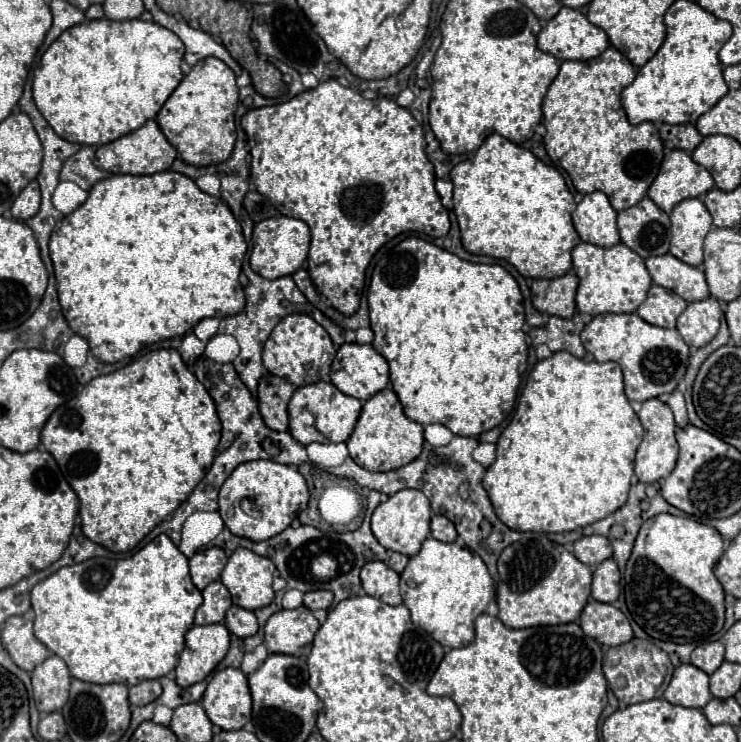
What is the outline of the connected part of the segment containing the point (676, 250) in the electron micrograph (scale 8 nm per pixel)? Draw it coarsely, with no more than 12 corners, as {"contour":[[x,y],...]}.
{"contour":[[685,199],[671,211],[671,255],[703,263],[711,215]]}

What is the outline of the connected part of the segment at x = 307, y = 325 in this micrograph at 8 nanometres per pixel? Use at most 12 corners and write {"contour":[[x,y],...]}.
{"contour":[[309,315],[283,317],[263,365],[297,387],[329,373],[335,345]]}

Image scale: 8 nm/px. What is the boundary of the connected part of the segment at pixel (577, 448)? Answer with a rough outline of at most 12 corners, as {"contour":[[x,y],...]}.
{"contour":[[539,361],[483,477],[515,531],[615,513],[643,427],[617,363]]}

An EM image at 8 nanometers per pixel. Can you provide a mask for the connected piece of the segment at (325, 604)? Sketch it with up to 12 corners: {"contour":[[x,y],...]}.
{"contour":[[309,591],[303,605],[311,611],[329,609],[331,591]]}

